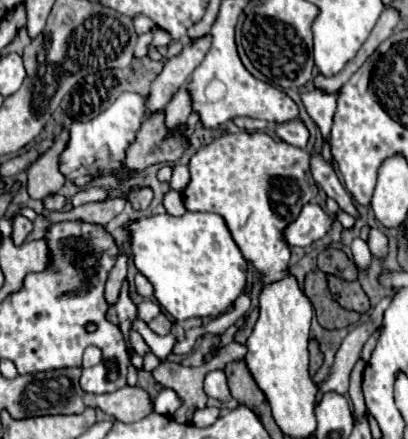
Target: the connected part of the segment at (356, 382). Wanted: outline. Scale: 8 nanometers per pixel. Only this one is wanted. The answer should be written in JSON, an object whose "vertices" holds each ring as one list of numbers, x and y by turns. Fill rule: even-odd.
{"vertices":[[358,359,358,363,354,365,354,369,352,369,352,373,350,373,350,384,348,391,350,401,353,406,352,408,355,423,367,411,361,388,364,365,366,365,366,361,364,361,364,359]]}

